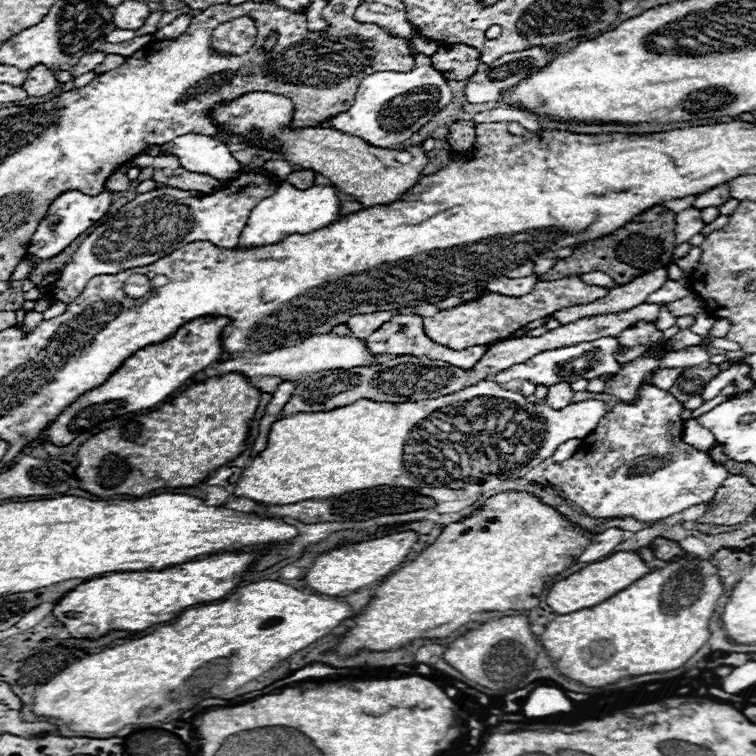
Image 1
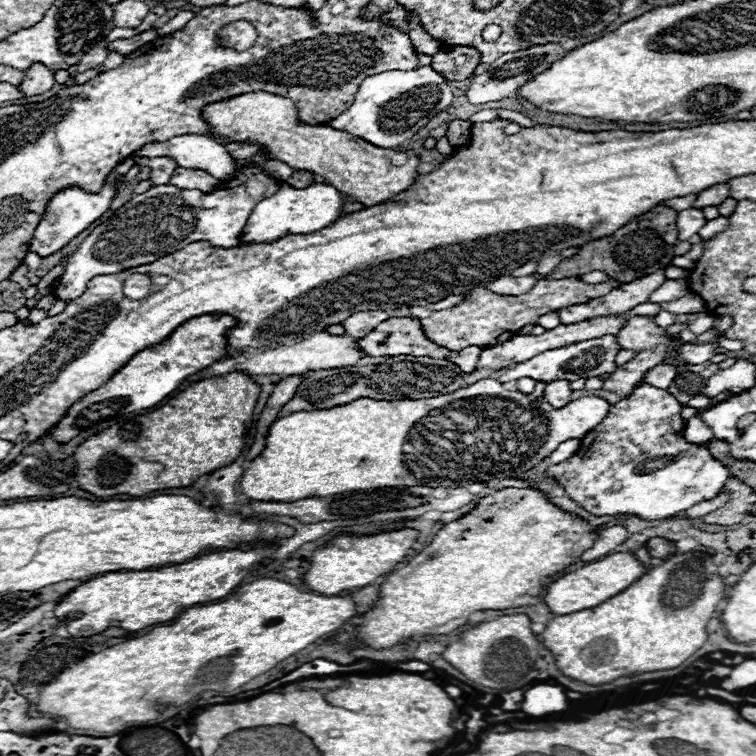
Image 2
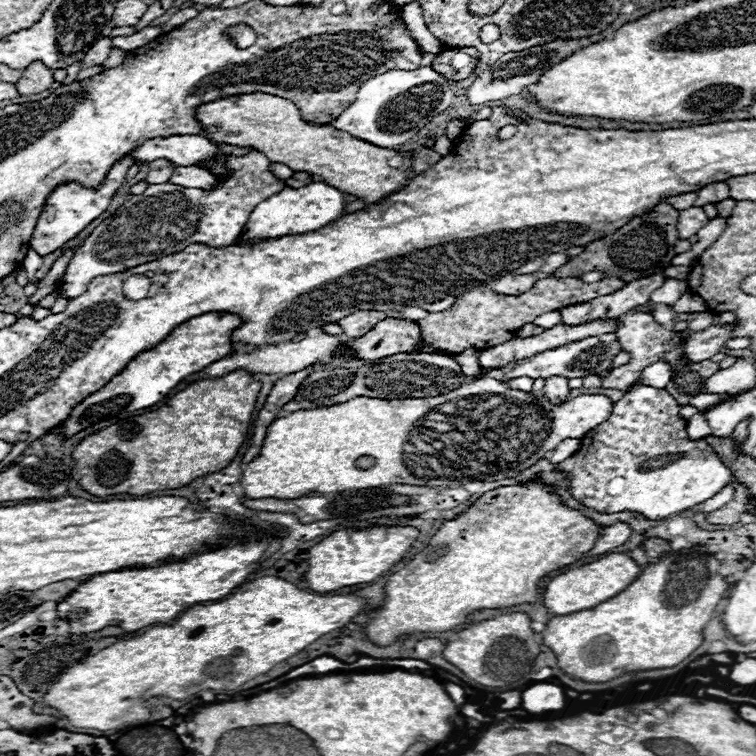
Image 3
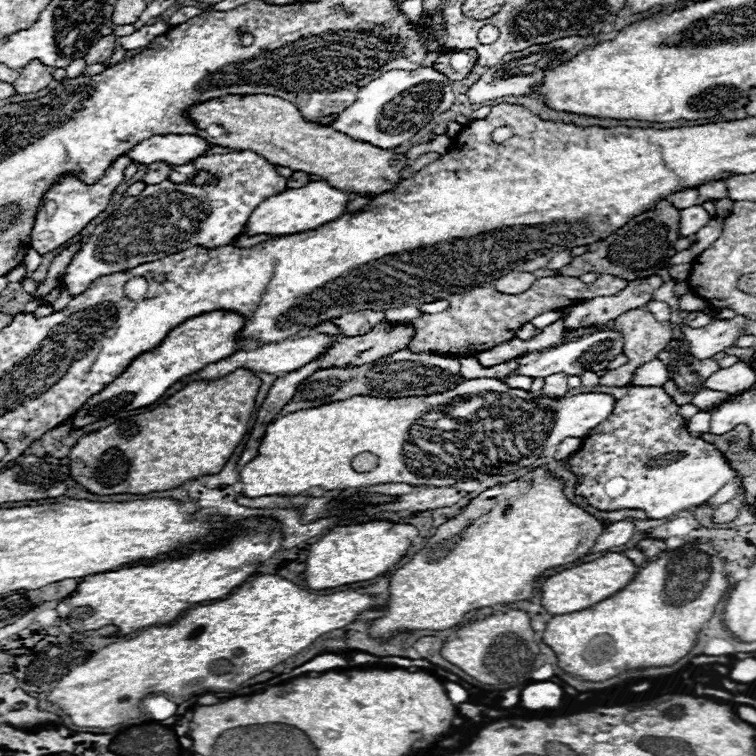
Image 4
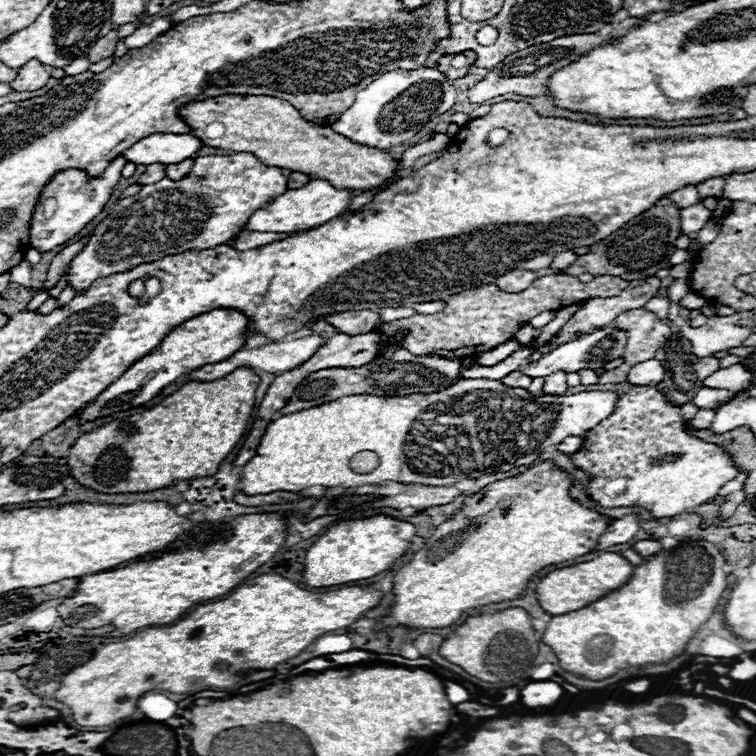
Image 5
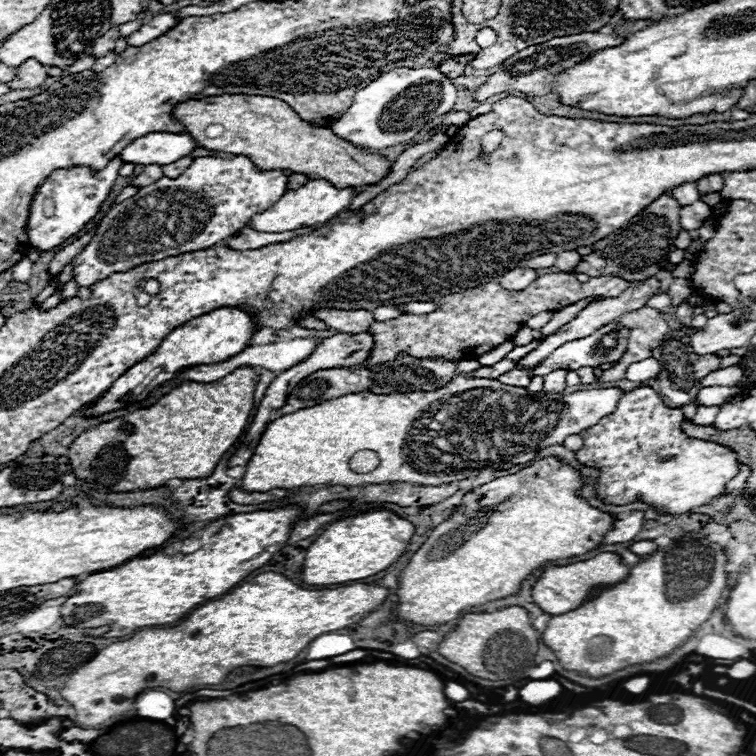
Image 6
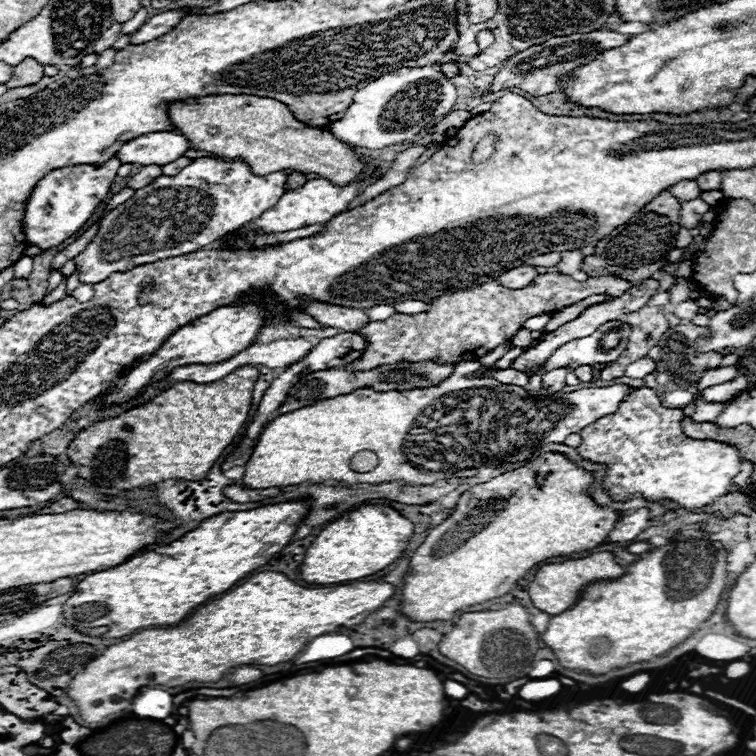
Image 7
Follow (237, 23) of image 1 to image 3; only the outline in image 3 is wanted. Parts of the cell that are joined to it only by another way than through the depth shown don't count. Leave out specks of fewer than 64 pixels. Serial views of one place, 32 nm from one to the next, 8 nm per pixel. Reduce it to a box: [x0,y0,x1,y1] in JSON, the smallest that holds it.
[230,26,256,48]

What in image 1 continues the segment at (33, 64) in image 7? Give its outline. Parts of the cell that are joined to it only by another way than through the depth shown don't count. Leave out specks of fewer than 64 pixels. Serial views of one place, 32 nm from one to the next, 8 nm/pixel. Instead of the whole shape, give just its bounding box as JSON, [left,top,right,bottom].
[24,66,56,96]

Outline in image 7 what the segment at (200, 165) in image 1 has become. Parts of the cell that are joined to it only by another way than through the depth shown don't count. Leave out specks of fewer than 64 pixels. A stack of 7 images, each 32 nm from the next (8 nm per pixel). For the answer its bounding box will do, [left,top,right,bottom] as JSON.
[114,132,190,166]

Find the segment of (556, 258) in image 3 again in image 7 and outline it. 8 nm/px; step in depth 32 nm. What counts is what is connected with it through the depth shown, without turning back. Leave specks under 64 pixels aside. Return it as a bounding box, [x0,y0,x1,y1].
[558,250,588,281]

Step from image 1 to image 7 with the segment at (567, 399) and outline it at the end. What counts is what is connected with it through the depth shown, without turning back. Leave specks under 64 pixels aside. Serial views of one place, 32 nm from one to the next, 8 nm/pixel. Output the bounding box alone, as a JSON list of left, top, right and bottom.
[542,368,572,392]

